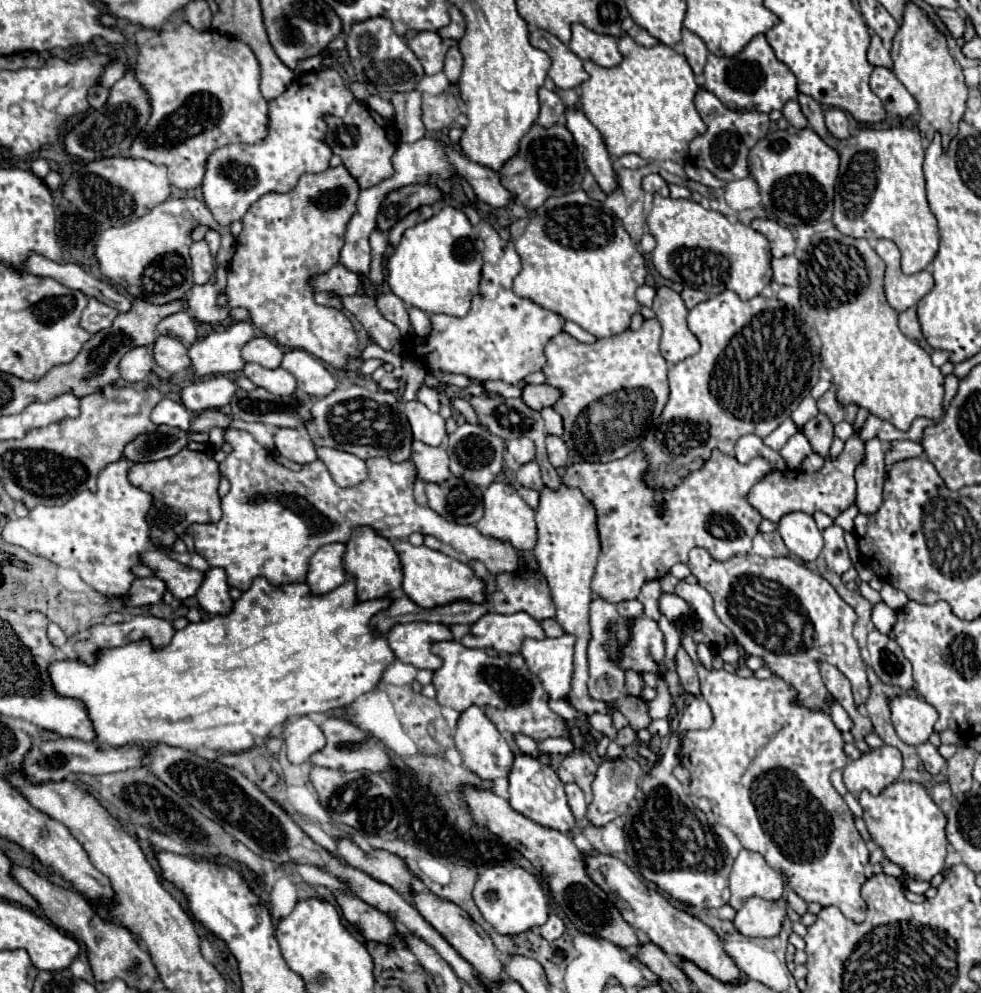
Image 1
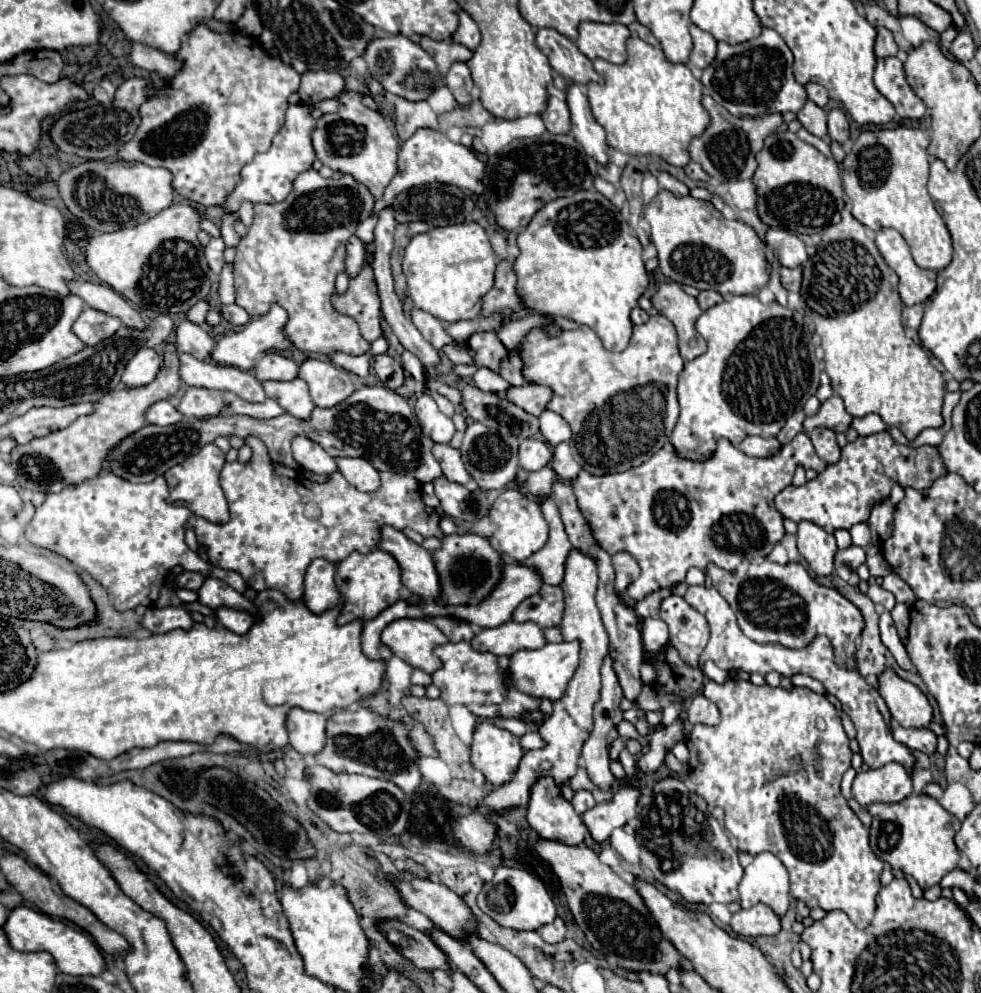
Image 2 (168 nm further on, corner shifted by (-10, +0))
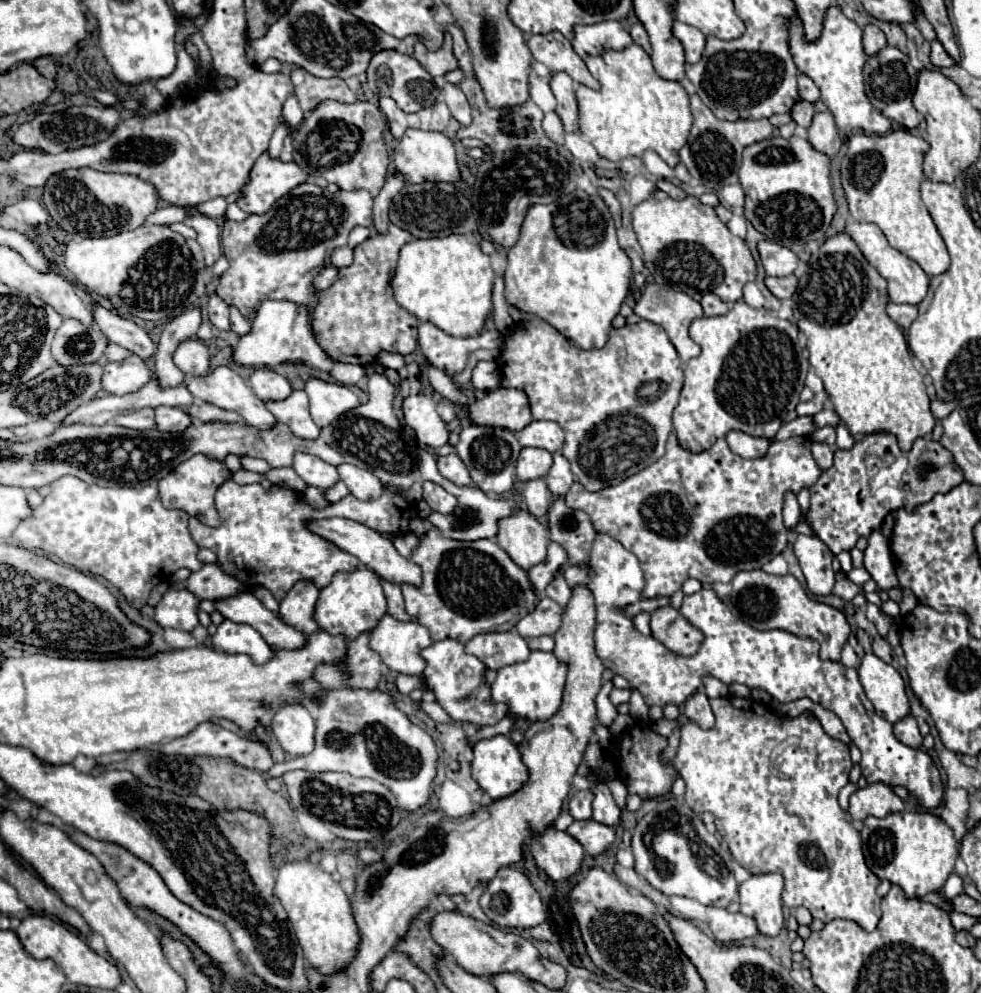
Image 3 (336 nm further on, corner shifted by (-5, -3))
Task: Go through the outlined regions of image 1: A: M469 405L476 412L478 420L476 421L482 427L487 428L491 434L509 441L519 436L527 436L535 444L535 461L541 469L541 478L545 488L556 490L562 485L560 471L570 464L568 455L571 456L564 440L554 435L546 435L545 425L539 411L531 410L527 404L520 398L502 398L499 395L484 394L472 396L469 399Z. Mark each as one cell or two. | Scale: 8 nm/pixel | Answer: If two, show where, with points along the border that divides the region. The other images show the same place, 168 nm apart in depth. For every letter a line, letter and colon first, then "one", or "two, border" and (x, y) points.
A: two, border (547, 435), (544, 439), (546, 455), (549, 462), (560, 470)

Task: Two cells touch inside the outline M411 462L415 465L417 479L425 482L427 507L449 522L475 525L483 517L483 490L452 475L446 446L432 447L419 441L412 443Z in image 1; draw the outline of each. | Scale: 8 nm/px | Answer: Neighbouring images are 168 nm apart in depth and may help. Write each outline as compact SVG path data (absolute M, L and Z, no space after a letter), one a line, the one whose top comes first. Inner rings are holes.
M413 441L411 448L411 462L416 467L417 479L425 483L442 484L453 476L452 471L449 470L446 446L432 447L419 441Z
M451 476L442 484L425 483L427 507L449 522L475 525L483 517L483 490Z

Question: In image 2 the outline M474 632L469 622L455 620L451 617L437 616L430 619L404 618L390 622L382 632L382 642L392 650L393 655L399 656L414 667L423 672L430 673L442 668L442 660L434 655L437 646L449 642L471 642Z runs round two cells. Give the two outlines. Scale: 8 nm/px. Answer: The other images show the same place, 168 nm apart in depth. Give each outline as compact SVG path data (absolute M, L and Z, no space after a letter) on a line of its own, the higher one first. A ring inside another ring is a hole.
M437 616L430 618L431 622L442 630L442 633L448 637L449 642L471 642L474 638L474 632L469 622L455 620L451 617Z
M411 618L390 622L384 628L381 639L393 655L430 675L442 668L442 660L434 655L435 648L449 641L430 619Z

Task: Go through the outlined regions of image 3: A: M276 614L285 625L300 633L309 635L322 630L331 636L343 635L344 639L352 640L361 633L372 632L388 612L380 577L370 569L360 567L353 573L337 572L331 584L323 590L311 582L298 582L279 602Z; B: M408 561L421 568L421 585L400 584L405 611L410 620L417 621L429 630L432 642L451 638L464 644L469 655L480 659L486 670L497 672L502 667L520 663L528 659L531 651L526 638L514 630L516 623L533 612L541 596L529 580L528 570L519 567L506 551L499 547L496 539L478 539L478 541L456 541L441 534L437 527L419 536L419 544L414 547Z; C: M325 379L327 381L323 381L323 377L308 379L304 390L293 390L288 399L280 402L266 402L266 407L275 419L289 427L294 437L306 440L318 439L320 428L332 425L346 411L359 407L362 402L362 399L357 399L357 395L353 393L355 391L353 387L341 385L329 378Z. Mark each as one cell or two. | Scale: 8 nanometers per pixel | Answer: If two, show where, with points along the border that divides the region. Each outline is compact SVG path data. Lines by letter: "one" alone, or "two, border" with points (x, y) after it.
A: two, border (320, 590), (316, 599), (315, 609), (312, 612), (312, 618), (319, 629)
B: two, border (513, 630), (480, 632), (464, 644)
C: two, border (305, 390), (310, 416), (319, 428)

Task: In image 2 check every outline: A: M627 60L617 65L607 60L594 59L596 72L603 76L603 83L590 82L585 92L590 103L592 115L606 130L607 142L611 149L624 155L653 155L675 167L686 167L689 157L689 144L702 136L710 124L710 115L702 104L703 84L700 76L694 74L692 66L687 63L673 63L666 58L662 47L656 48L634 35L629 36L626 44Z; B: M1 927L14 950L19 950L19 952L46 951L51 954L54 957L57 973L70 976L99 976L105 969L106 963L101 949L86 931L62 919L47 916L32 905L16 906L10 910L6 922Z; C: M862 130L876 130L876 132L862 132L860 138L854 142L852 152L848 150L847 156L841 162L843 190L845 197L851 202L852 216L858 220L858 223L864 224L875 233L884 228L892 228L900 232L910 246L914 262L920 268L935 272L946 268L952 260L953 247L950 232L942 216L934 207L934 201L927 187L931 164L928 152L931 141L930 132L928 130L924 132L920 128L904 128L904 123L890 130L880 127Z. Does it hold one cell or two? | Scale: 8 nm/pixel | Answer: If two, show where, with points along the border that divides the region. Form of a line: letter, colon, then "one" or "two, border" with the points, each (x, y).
A: one
B: one
C: one

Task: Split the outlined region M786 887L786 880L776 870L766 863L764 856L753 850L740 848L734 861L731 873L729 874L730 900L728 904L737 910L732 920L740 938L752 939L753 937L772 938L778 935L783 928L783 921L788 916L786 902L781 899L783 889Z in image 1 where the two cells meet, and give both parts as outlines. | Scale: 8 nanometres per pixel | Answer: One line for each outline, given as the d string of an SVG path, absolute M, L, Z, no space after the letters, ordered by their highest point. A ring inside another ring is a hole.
M740 848L734 861L731 873L729 874L730 900L728 904L737 910L742 907L747 898L758 897L764 900L774 901L782 897L783 889L786 887L786 880L776 870L766 863L764 856L753 850Z
M756 896L747 898L738 909L732 920L740 938L752 939L753 937L772 938L778 935L783 928L783 921L788 916L788 907L783 899L769 901Z

